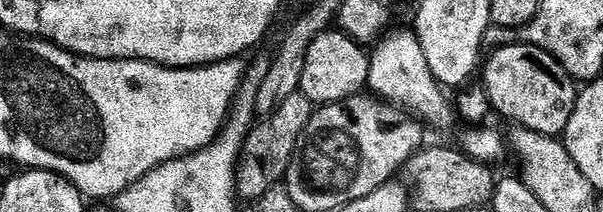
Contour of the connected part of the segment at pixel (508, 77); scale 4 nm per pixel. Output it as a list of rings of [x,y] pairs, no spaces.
[[[516,44],[495,50],[489,62],[484,62],[483,88],[489,97],[492,112],[514,121],[514,126],[530,129],[539,135],[560,138],[575,111],[578,86],[550,53],[534,45]]]

